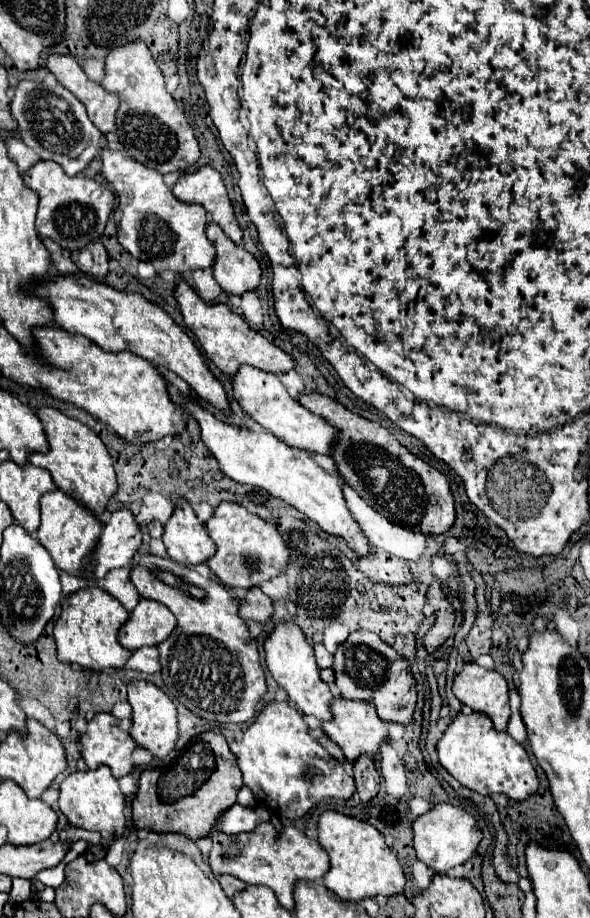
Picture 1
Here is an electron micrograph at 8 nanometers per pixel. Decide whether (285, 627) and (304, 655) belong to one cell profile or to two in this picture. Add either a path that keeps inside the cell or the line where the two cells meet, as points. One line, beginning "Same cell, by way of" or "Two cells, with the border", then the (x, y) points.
Same cell, by way of (293, 641)

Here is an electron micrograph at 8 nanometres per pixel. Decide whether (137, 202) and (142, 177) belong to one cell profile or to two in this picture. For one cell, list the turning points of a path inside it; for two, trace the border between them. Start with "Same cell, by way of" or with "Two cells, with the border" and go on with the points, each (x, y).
Same cell, by way of (140, 190)

